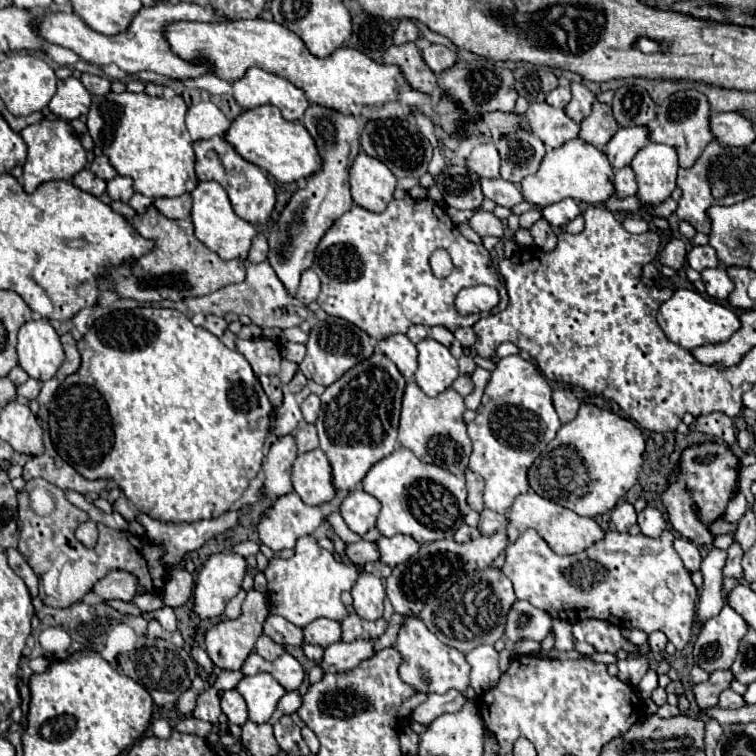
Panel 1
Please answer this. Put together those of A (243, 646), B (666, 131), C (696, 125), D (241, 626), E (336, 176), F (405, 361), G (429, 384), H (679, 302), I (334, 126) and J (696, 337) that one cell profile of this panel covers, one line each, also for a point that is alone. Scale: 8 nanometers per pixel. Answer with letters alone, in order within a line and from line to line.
A D
B C
E I
F
G
H J

